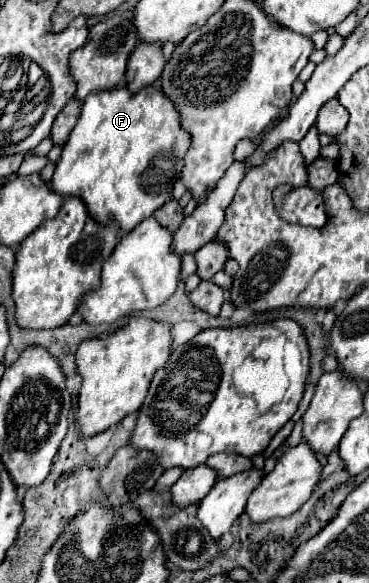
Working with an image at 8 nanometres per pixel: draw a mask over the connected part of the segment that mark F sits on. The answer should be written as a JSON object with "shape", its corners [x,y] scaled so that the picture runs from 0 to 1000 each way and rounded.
{"shape":[[[341,144],[255,158],[228,172],[217,206],[173,247],[136,319],[168,336],[222,340],[266,381],[309,370],[325,398],[341,401],[461,343],[515,244],[482,185],[434,148],[396,148],[369,161]]]}

